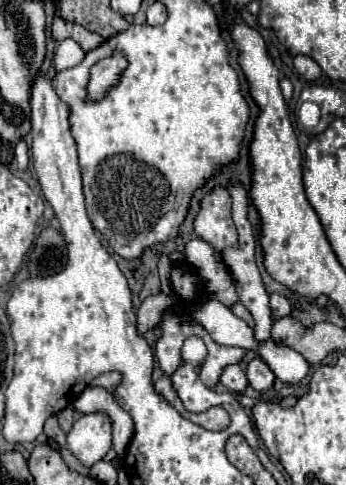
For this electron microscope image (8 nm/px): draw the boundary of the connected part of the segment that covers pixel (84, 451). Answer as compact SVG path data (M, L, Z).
M104 413L82 415L68 433L68 449L78 457L84 467L102 461L112 443L110 419Z

